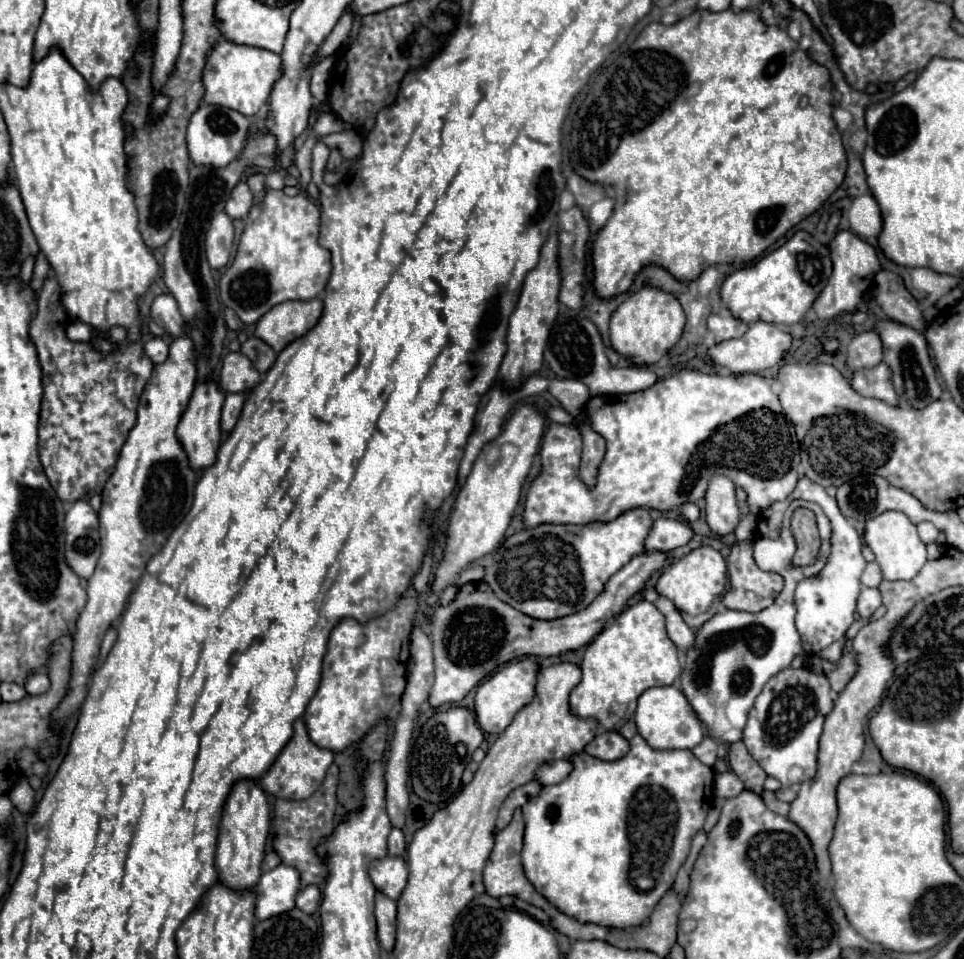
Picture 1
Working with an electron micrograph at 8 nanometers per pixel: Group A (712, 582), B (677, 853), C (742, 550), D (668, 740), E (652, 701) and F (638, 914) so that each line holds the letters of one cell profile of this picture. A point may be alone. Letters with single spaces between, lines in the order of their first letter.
A
B F
C
D E

